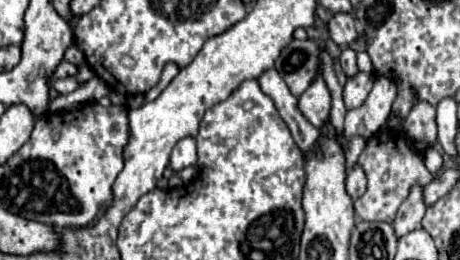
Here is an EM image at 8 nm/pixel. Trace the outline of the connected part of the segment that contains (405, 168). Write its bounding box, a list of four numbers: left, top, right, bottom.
[354,130,434,224]

